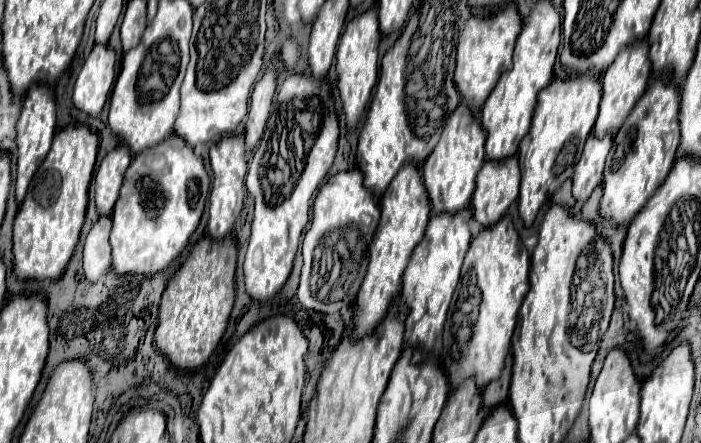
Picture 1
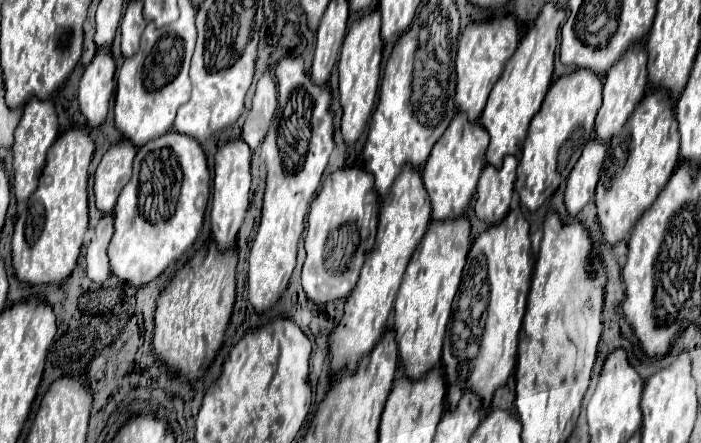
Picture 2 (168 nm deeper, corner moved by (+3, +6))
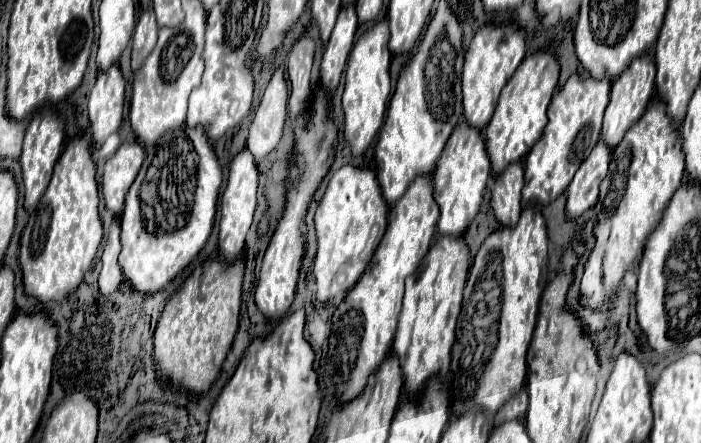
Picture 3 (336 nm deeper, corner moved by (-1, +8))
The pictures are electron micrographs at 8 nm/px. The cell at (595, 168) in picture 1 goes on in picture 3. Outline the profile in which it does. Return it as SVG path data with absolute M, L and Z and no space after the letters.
M599 139L591 155L577 169L567 189L567 215L569 217L575 219L597 203L599 185L607 177L609 161L611 161L611 149Z

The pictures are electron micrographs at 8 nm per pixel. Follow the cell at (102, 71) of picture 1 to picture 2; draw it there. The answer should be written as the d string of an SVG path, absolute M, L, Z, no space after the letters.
M99 49L79 83L79 107L91 127L105 123L115 89L115 61L107 49Z

